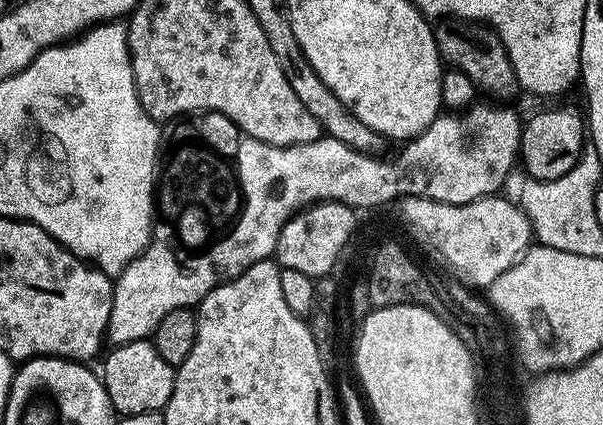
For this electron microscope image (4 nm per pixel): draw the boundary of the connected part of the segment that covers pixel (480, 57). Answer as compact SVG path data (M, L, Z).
M448 16L437 21L434 29L440 58L449 67L466 72L466 76L474 80L477 91L484 93L485 90L488 93L485 95L496 100L512 100L508 98L514 97L516 90L521 89L518 76L514 72L514 64L510 64L510 56L491 26L466 18Z

